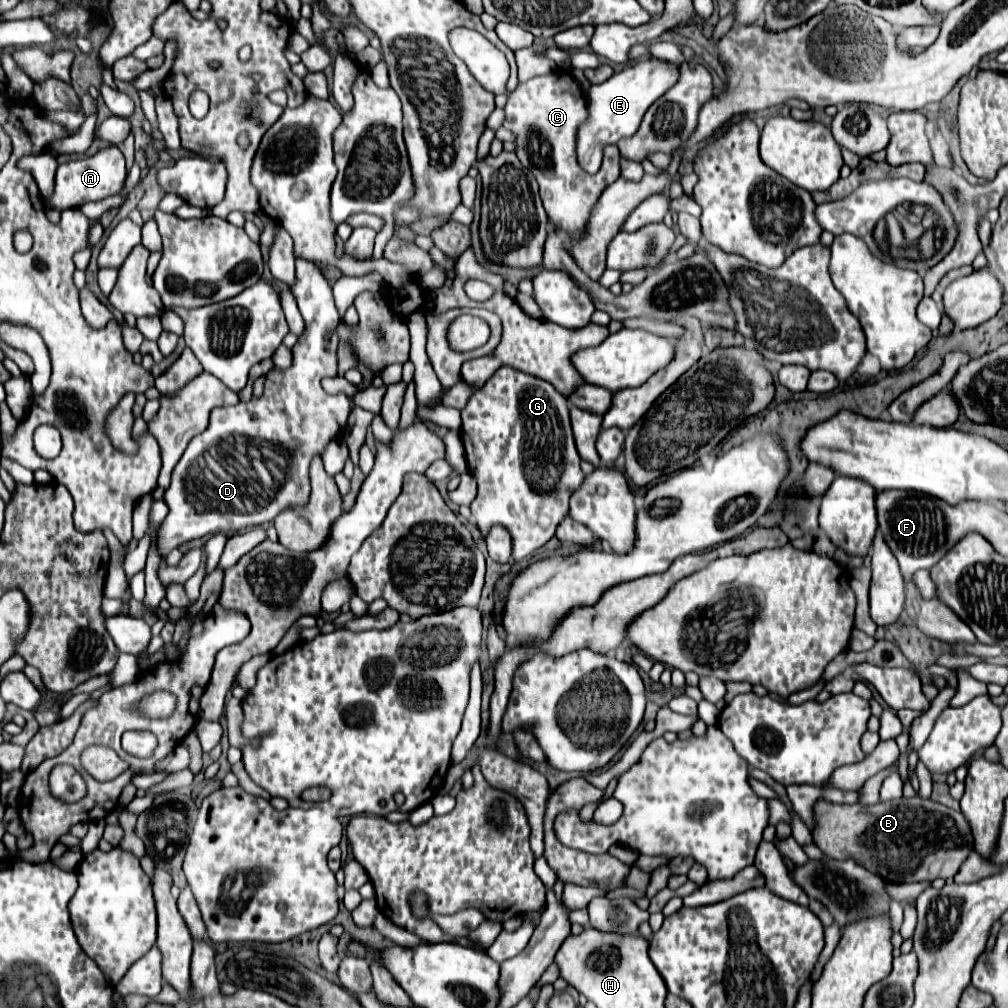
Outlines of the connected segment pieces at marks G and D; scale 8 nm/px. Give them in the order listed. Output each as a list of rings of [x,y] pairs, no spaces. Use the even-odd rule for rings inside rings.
[[[505,366],[471,396],[467,406],[461,410],[461,418],[461,440],[465,446],[467,468],[479,486],[477,498],[471,504],[473,520],[481,534],[487,534],[495,524],[507,528],[513,538],[513,560],[529,558],[555,536],[555,528],[569,512],[571,494],[585,478],[579,468],[581,458],[573,442],[567,398],[563,398],[563,394],[559,394],[549,382]]]
[[[297,258],[297,260],[295,260],[295,286],[291,286],[291,292],[293,292],[293,296],[295,296],[295,300],[297,300],[297,306],[299,306],[299,310],[301,310],[301,314],[303,314],[303,320],[305,320],[305,330],[303,330],[303,334],[299,336],[297,344],[293,346],[293,366],[291,366],[289,370],[283,370],[283,372],[281,372],[281,370],[271,370],[271,372],[267,374],[265,392],[263,392],[261,398],[251,398],[249,402],[239,402],[239,404],[235,404],[235,406],[225,406],[225,408],[213,410],[209,428],[207,428],[205,432],[201,432],[199,436],[195,436],[195,438],[189,442],[185,454],[181,456],[179,464],[177,464],[175,470],[173,470],[171,486],[169,486],[169,488],[165,490],[165,494],[163,494],[163,500],[165,500],[165,504],[169,506],[169,514],[167,514],[167,518],[163,520],[163,524],[161,524],[161,528],[159,528],[159,534],[157,534],[157,552],[159,552],[161,560],[165,560],[167,554],[169,554],[175,546],[181,546],[181,544],[185,544],[185,542],[189,542],[189,540],[193,540],[193,538],[203,538],[203,536],[207,536],[207,534],[225,532],[225,530],[229,530],[229,532],[241,532],[241,530],[245,530],[245,528],[249,528],[249,526],[259,526],[259,524],[271,522],[271,520],[273,520],[281,510],[285,510],[285,508],[303,506],[303,504],[307,502],[309,490],[311,490],[311,488],[309,488],[309,462],[311,462],[311,458],[313,458],[315,454],[321,454],[323,448],[325,448],[325,444],[327,444],[331,438],[335,438],[335,436],[341,432],[341,428],[347,424],[347,416],[349,416],[349,412],[351,412],[351,400],[349,400],[345,394],[331,396],[331,394],[327,394],[327,392],[321,388],[321,380],[323,380],[325,376],[337,376],[337,356],[335,356],[335,352],[337,352],[337,344],[339,344],[339,342],[337,342],[337,326],[339,326],[341,320],[339,320],[337,308],[335,308],[335,304],[333,304],[331,288],[329,288],[329,284],[327,284],[327,280],[323,278],[321,270],[319,270],[313,262],[303,260],[303,258]],[[247,440],[278,442],[279,446],[283,446],[283,448],[291,454],[289,466],[287,466],[287,474],[285,474],[285,480],[283,480],[283,482],[273,482],[271,486],[265,486],[265,484],[263,484],[263,480],[259,478],[259,474],[255,472],[255,468],[253,468],[253,464],[251,464],[251,456],[247,454],[247,446],[243,444],[243,442],[247,442]]]

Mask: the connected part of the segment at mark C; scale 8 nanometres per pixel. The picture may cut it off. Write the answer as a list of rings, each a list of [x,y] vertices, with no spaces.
[[[557,70],[547,76],[535,76],[527,80],[525,84],[517,86],[509,94],[509,102],[505,106],[505,122],[503,126],[511,132],[517,134],[517,156],[523,166],[529,166],[529,170],[535,174],[539,188],[541,188],[541,200],[543,208],[549,216],[549,220],[555,224],[557,230],[565,232],[571,240],[579,238],[583,230],[587,230],[587,218],[591,216],[591,210],[595,208],[595,202],[599,200],[599,194],[613,184],[619,178],[619,150],[613,144],[607,144],[603,148],[603,164],[597,174],[587,174],[579,164],[577,164],[577,132],[581,122],[587,120],[587,98],[583,96],[583,90],[579,84],[573,80],[569,72]]]

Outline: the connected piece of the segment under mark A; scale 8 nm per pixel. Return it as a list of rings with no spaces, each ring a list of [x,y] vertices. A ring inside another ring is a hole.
[[[111,146],[105,150],[99,150],[97,154],[93,154],[89,158],[79,158],[73,162],[59,164],[57,176],[55,176],[55,192],[51,198],[47,198],[47,202],[57,210],[77,208],[85,202],[97,202],[97,200],[115,196],[121,190],[125,176],[127,176],[125,156],[121,154],[121,150],[117,146]]]

